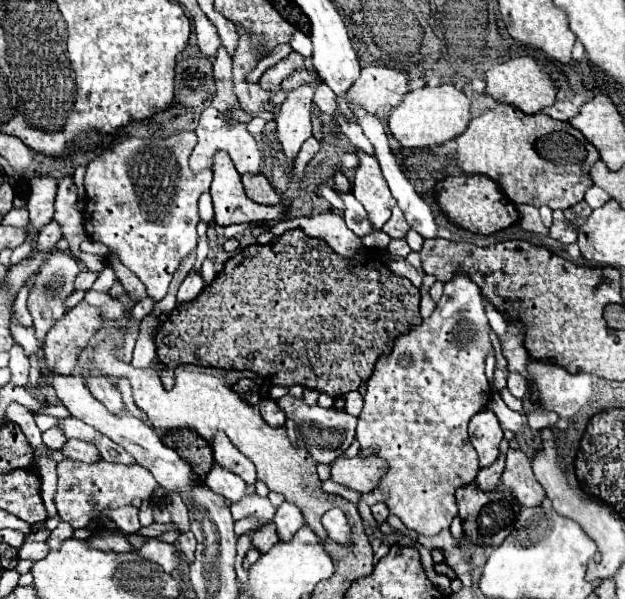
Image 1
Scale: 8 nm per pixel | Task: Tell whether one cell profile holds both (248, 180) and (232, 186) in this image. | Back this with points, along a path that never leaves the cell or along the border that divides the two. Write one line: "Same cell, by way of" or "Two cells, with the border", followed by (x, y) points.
Two cells, with the border (241, 176), (244, 191), (246, 192), (246, 195), (250, 199), (252, 199), (252, 201), (255, 201), (256, 203), (262, 205), (277, 205), (281, 200)

